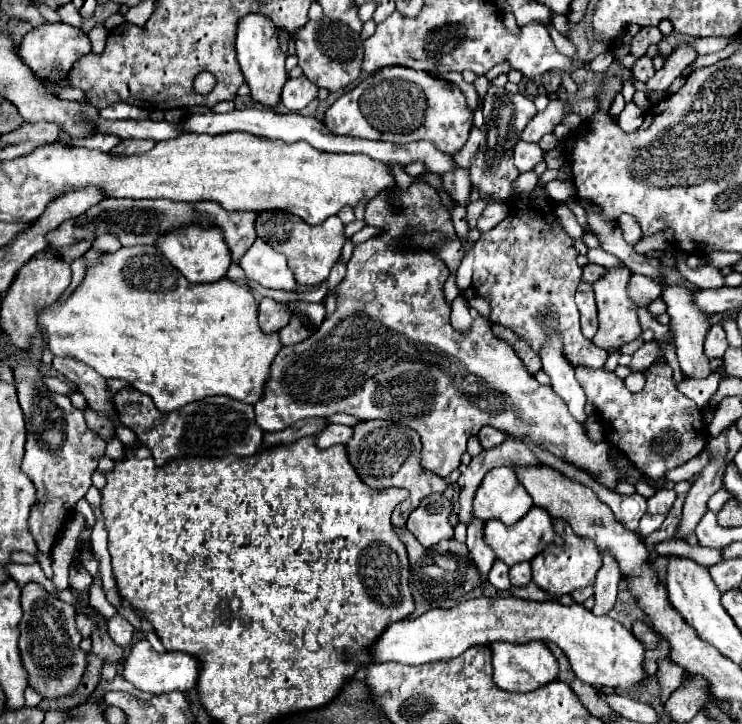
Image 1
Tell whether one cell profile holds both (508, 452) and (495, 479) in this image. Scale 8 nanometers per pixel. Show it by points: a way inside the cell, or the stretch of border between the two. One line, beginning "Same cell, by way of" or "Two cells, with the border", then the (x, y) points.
Two cells, with the border (473, 517), (473, 499), (486, 474), (497, 467), (513, 467)

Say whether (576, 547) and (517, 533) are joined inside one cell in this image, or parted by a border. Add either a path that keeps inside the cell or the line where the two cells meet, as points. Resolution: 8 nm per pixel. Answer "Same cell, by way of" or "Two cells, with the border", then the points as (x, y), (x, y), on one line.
Two cells, with the border (531, 562), (548, 546), (552, 544), (561, 545), (563, 543), (560, 536), (556, 534), (553, 519)

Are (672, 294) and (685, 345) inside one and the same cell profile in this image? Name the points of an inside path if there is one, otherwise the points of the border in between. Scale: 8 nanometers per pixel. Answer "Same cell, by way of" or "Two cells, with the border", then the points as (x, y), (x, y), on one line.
Same cell, by way of (680, 320)

